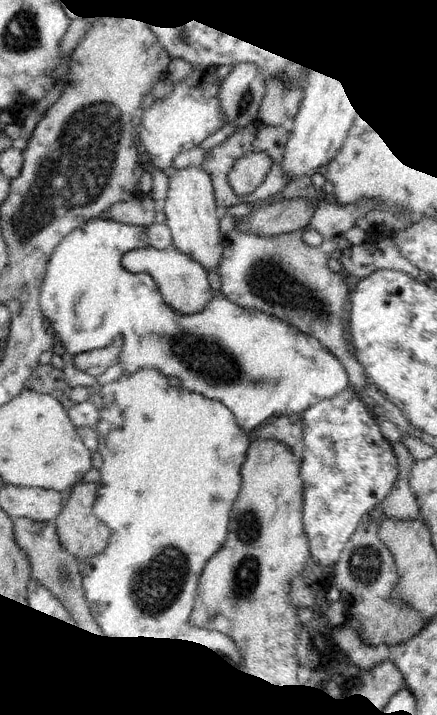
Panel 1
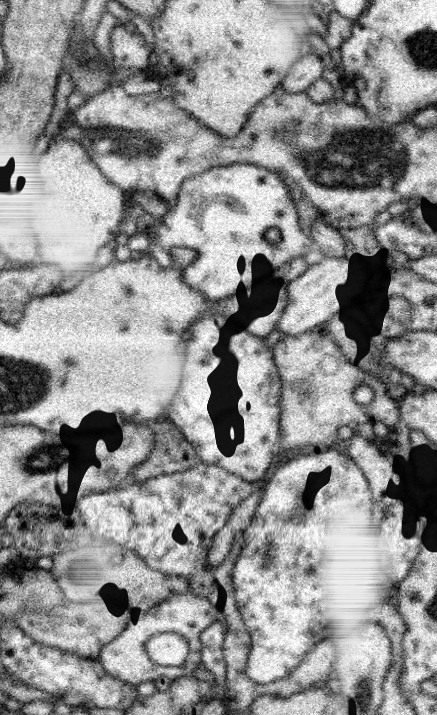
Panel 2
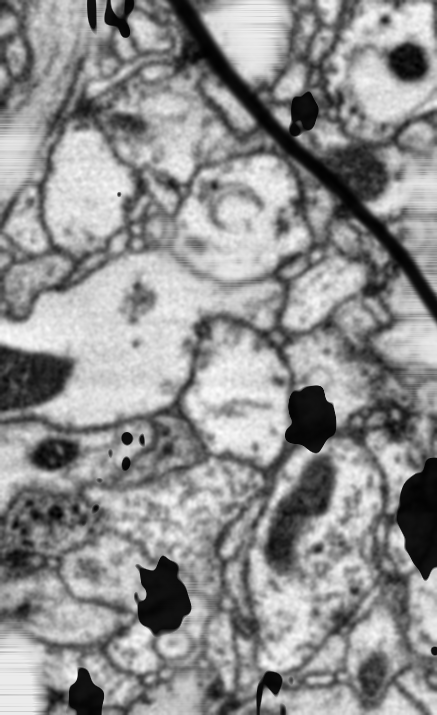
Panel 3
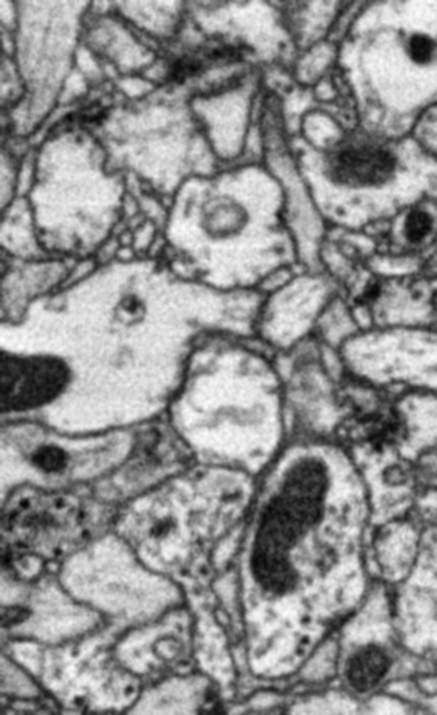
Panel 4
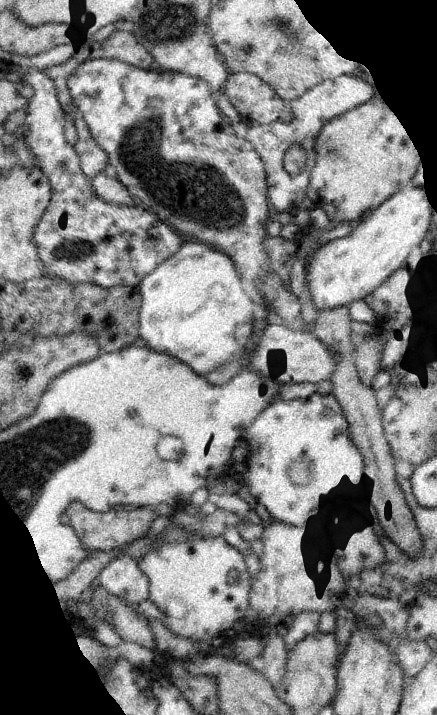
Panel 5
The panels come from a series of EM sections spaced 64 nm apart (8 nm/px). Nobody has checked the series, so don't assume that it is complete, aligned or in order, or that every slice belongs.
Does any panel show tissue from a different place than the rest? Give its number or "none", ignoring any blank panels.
none

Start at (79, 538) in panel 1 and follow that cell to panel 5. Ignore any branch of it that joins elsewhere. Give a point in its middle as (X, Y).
(103, 530)

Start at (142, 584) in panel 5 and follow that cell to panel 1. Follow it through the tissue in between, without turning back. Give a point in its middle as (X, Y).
(41, 504)

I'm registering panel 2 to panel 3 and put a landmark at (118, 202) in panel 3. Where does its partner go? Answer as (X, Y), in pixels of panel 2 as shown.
(105, 212)

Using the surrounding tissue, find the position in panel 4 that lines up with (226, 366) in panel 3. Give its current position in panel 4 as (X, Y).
(216, 374)

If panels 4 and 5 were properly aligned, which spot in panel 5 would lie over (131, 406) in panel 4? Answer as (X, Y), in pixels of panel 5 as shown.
(118, 368)

